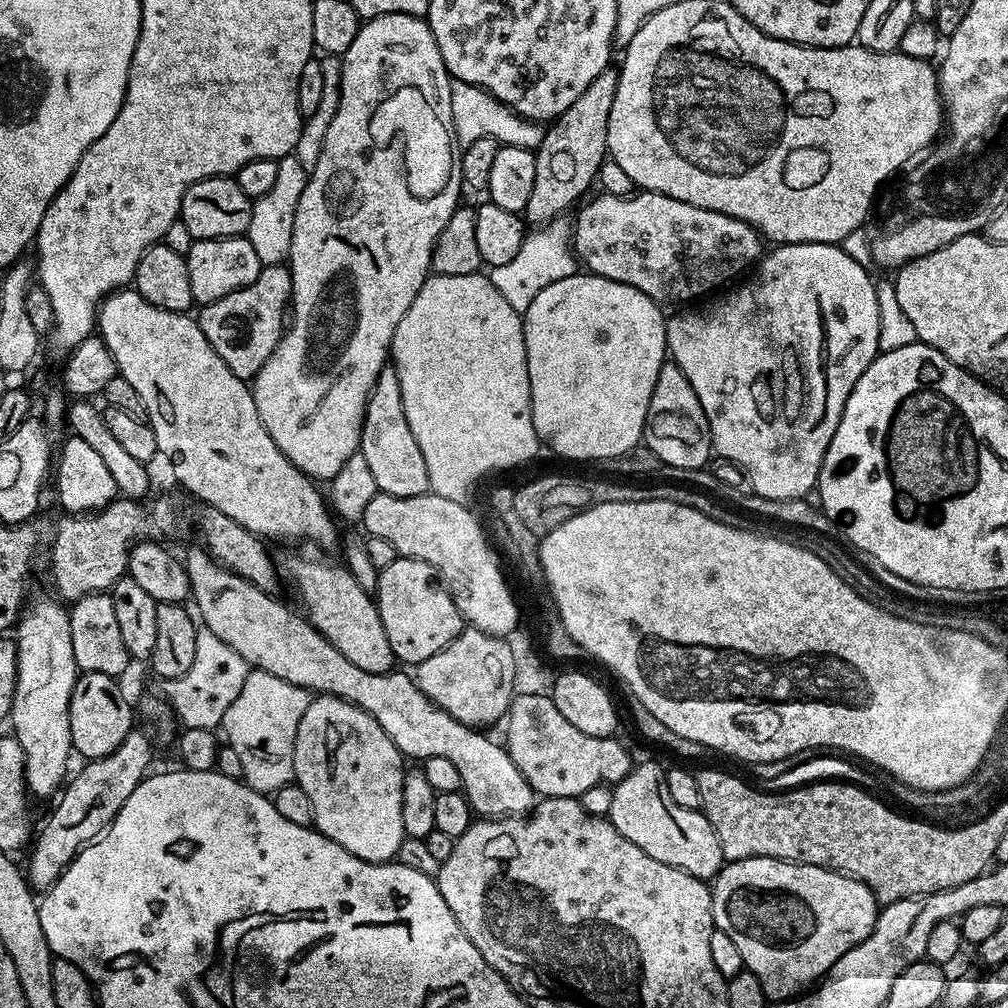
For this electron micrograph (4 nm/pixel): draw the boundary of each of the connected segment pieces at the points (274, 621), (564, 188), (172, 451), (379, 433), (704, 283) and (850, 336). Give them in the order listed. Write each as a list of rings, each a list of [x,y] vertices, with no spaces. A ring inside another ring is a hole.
[[[197,546],[188,552],[188,557],[183,557],[182,563],[184,568],[188,571],[188,587],[190,589],[191,599],[196,599],[195,611],[200,611],[199,619],[202,621],[203,627],[209,628],[222,640],[230,646],[231,650],[237,651],[242,656],[248,665],[249,669],[259,670],[266,674],[274,674],[274,678],[282,678],[282,682],[290,682],[294,686],[302,686],[303,688],[311,690],[313,693],[321,696],[337,696],[346,702],[350,702],[354,706],[358,706],[362,710],[366,710],[366,714],[370,714],[377,722],[378,726],[382,726],[382,730],[386,730],[386,734],[390,738],[390,742],[394,742],[394,746],[398,746],[400,753],[412,762],[423,762],[426,758],[446,758],[458,770],[458,778],[460,779],[460,787],[465,796],[468,798],[468,804],[472,808],[473,813],[480,818],[499,818],[502,816],[519,816],[523,817],[525,814],[532,811],[534,807],[534,793],[531,786],[526,782],[526,778],[522,778],[522,770],[518,770],[518,766],[514,766],[514,762],[510,758],[507,747],[503,743],[495,744],[488,736],[483,736],[483,731],[477,730],[471,724],[463,724],[455,720],[450,714],[446,714],[438,705],[432,703],[424,697],[424,692],[417,686],[415,679],[411,675],[408,676],[399,670],[390,672],[371,672],[370,670],[361,670],[360,667],[354,666],[354,662],[350,662],[350,658],[342,655],[342,650],[334,650],[334,646],[324,637],[324,635],[315,628],[315,626],[307,620],[299,611],[291,612],[282,601],[276,600],[275,595],[258,590],[258,586],[254,586],[246,578],[235,576],[229,572],[227,568],[217,564],[203,547]]]
[[[609,66],[582,90],[582,95],[569,108],[547,125],[542,142],[534,150],[534,187],[530,189],[530,202],[526,202],[523,210],[529,225],[543,226],[561,219],[564,211],[572,203],[575,205],[591,184],[597,183],[600,167],[608,156],[608,123],[619,81],[619,71]]]
[[[117,290],[105,296],[98,309],[98,335],[100,339],[106,342],[110,354],[114,354],[116,371],[119,376],[126,378],[126,382],[130,382],[130,386],[134,386],[134,390],[138,390],[138,395],[142,397],[142,402],[148,411],[147,423],[151,424],[154,430],[159,455],[161,457],[165,456],[172,463],[173,478],[190,495],[204,500],[200,502],[203,502],[207,507],[222,510],[222,514],[226,514],[226,518],[234,518],[234,522],[238,522],[238,526],[250,530],[255,536],[259,536],[265,541],[313,540],[314,543],[321,544],[324,548],[334,547],[336,544],[337,521],[330,511],[330,504],[325,493],[323,491],[320,493],[316,489],[319,487],[303,472],[298,471],[288,461],[286,454],[282,454],[282,450],[278,450],[278,446],[274,446],[274,438],[270,438],[270,434],[266,434],[266,426],[262,422],[262,418],[258,418],[258,410],[254,406],[251,387],[245,381],[239,380],[234,374],[234,370],[230,370],[230,366],[226,366],[226,362],[222,362],[222,358],[218,358],[214,346],[210,346],[210,342],[206,342],[206,334],[202,334],[199,323],[193,317],[191,320],[190,317],[191,315],[183,312],[162,310],[158,306],[146,302],[142,298],[142,294],[138,294],[134,290]]]
[[[386,366],[380,371],[372,387],[372,393],[368,395],[368,401],[364,407],[364,425],[360,431],[358,453],[366,458],[366,463],[374,474],[374,481],[383,495],[394,498],[414,498],[425,495],[429,491],[430,474],[426,474],[426,458],[422,458],[422,450],[418,450],[418,442],[414,442],[414,433],[410,431],[410,422],[406,422],[395,367]]]
[[[640,190],[627,196],[615,196],[609,192],[599,195],[589,204],[579,205],[580,213],[577,214],[576,224],[574,220],[574,227],[571,229],[572,251],[577,261],[583,267],[585,264],[588,267],[585,269],[591,275],[610,278],[626,286],[634,286],[634,290],[642,290],[642,294],[657,302],[699,301],[709,295],[707,292],[711,288],[723,289],[731,285],[733,283],[731,280],[739,272],[747,273],[761,259],[760,233],[738,218],[730,218],[721,212],[690,206],[690,202],[678,202],[678,198],[670,198],[661,192]]]
[[[782,244],[771,250],[773,252],[763,253],[762,259],[751,273],[752,280],[746,281],[741,288],[733,287],[728,290],[733,292],[725,291],[720,294],[725,296],[704,302],[709,304],[688,306],[685,307],[688,308],[685,312],[680,312],[677,316],[669,315],[664,325],[668,343],[666,352],[671,363],[676,364],[682,370],[682,374],[686,374],[690,386],[694,386],[694,394],[698,394],[698,402],[702,402],[702,410],[710,426],[713,449],[723,459],[732,460],[739,466],[746,477],[747,487],[752,487],[749,489],[755,495],[767,500],[802,500],[806,490],[818,484],[824,455],[834,438],[834,430],[838,430],[838,422],[858,378],[862,378],[864,371],[872,365],[872,361],[880,352],[878,294],[876,280],[868,277],[867,270],[840,244]]]

